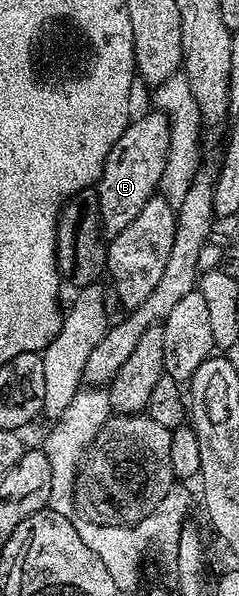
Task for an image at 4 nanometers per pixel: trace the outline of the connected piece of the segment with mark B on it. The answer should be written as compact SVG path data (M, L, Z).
M158 110L132 119L119 140L115 140L111 152L107 152L101 177L95 183L102 234L112 236L123 232L123 228L143 212L143 204L158 193L167 168L169 144L169 117Z

